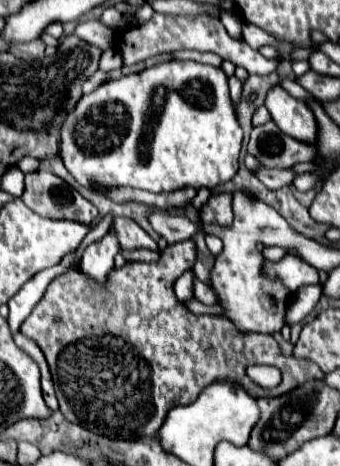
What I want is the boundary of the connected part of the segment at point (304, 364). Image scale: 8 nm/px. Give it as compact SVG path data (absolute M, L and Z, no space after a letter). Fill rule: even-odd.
M188 239L188 241L180 241L180 243L168 245L168 247L162 251L162 255L160 255L160 259L158 259L156 263L126 263L126 265L120 267L120 269L112 269L110 275L108 275L108 279L106 279L106 283L98 283L98 281L90 279L90 277L88 277L86 273L82 273L80 269L72 269L72 271L68 271L68 273L64 273L64 275L58 275L58 277L48 285L44 297L36 303L36 309L32 309L32 313L30 313L28 319L22 323L20 329L22 329L24 335L36 339L36 343L42 347L42 351L44 351L44 355L46 355L46 361L48 361L48 365L50 365L52 379L54 379L56 397L58 397L58 403L60 403L60 413L62 413L70 423L76 423L76 425L80 425L80 427L86 427L86 429L94 431L96 435L102 435L102 437L108 437L108 439L142 439L142 437L154 437L154 435L158 433L158 429L160 429L160 425L162 425L162 421L164 421L168 409L172 409L172 407L176 407L176 405L192 403L192 401L200 395L200 391L204 391L204 387L208 387L208 385L212 385L212 383L216 383L216 381L220 381L220 379L244 387L254 399L258 399L258 397L280 397L280 395L284 395L284 393L296 389L298 385L302 385L302 383L306 383L306 381L314 381L314 379L318 381L318 379L324 377L324 373L316 367L316 363L310 363L310 361L304 361L304 359L298 361L298 359L294 359L294 357L284 357L284 355L280 353L280 347L278 347L278 343L274 341L272 335L262 335L262 333L254 333L254 331L250 331L250 333L240 333L240 329L236 329L236 325L234 325L228 317L224 317L224 315L214 315L214 313L208 313L208 315L194 315L182 301L178 301L176 295L174 295L174 283L176 283L176 279L178 279L184 271L192 269L194 259L196 259L196 247L194 247L194 241ZM246 365L274 365L274 367L278 367L278 369L282 371L282 381L280 381L280 385L274 387L274 389L262 389L262 387L258 387L256 383L252 383L252 381L248 379L248 375L246 375Z

